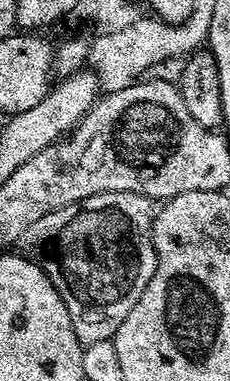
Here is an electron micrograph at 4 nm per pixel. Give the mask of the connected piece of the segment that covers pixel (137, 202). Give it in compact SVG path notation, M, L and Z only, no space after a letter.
M103 192L47 212L27 228L27 242L45 250L45 275L59 292L82 344L112 339L155 276L155 219L154 199L135 192Z

